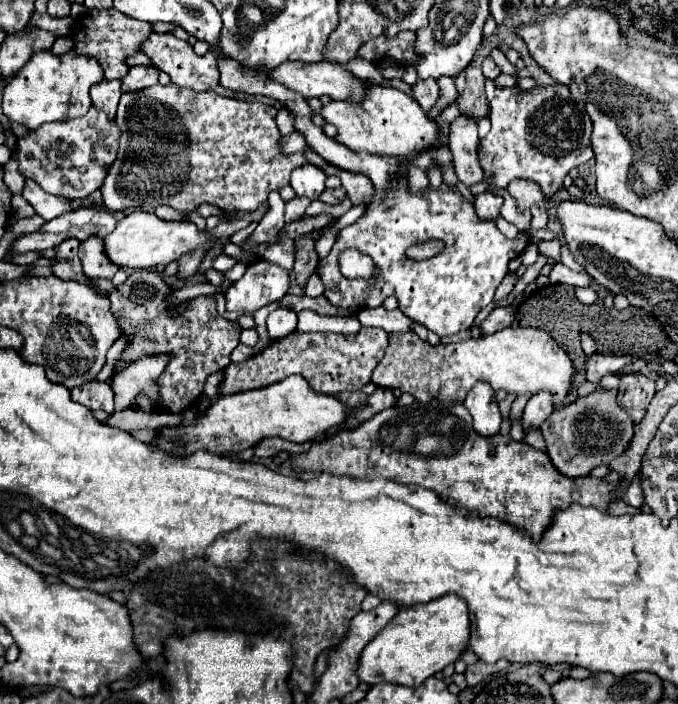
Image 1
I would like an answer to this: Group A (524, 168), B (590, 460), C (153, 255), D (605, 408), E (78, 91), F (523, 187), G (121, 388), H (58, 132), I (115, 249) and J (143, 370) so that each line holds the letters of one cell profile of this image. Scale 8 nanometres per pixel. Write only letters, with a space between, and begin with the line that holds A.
A
B D
C I
E
F
G J
H

